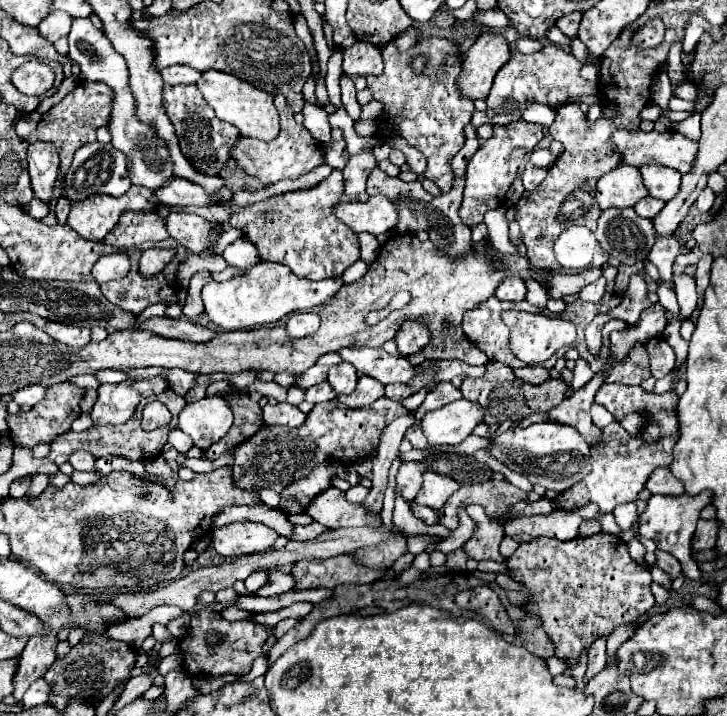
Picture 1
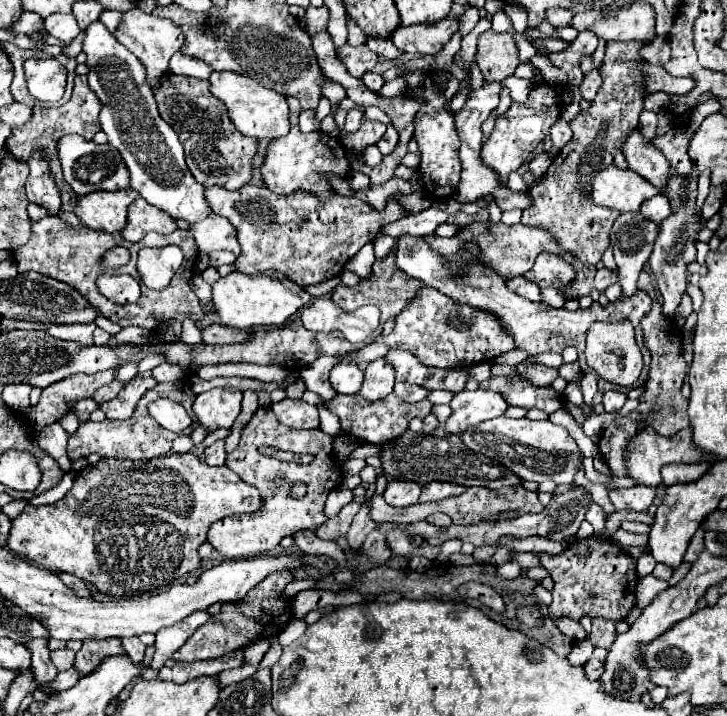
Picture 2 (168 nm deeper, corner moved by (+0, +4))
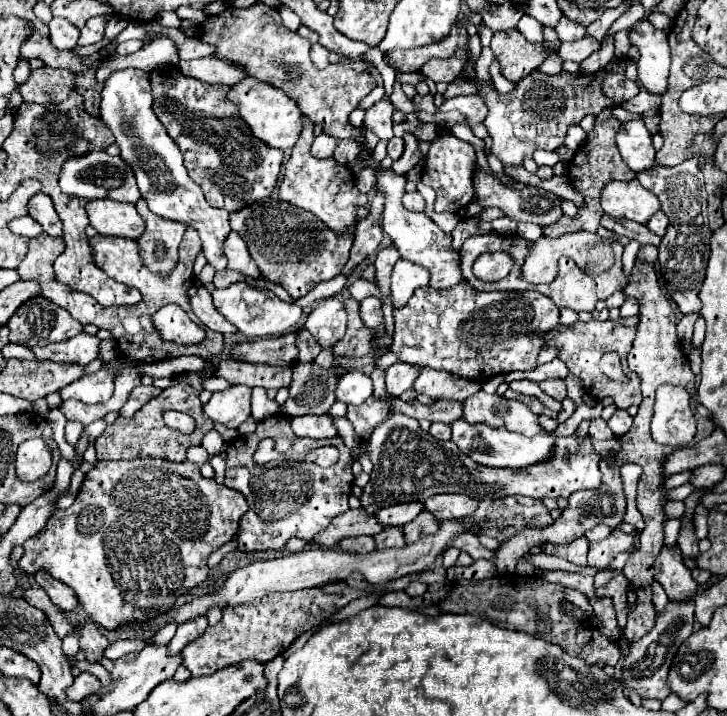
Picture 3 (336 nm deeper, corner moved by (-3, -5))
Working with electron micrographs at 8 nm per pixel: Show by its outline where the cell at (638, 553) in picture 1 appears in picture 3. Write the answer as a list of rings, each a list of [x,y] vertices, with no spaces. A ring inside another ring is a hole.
[[[655,581],[655,583],[653,583],[653,605],[655,605],[655,611],[663,611],[665,605],[667,605],[667,601],[669,601],[669,599],[667,599],[663,587]]]

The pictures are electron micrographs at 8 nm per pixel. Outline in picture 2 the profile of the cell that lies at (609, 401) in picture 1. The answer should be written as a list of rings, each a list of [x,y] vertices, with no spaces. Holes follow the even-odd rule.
[[[604,392],[604,400],[602,400],[604,410],[606,410],[606,412],[612,412],[612,410],[622,408],[624,402],[626,402],[626,398],[628,398],[628,396],[626,396],[624,392]]]

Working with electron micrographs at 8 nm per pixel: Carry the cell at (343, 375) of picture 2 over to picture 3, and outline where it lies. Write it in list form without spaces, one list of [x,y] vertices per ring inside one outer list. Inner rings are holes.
[[[361,371],[345,373],[339,379],[339,385],[335,389],[337,399],[347,405],[361,405],[367,397],[371,397],[371,393],[373,393],[371,379],[369,379],[369,375],[361,373]]]

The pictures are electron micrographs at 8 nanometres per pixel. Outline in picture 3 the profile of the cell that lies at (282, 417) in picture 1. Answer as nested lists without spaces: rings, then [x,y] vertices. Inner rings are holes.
[[[329,415],[321,417],[295,417],[291,419],[297,437],[311,437],[311,439],[325,439],[337,437],[337,427],[333,425]]]

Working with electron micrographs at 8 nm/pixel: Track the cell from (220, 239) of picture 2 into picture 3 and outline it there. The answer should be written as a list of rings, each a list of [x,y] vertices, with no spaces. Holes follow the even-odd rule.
[[[235,231],[229,233],[223,251],[225,251],[227,259],[229,259],[229,265],[227,265],[229,269],[241,271],[241,273],[245,273],[245,275],[251,277],[251,279],[259,279],[259,277],[261,277],[261,273],[259,273],[259,269],[257,269],[257,263],[251,259],[251,255],[249,255],[249,251],[247,251],[247,245],[245,245],[245,241],[239,237],[239,233],[235,233]]]

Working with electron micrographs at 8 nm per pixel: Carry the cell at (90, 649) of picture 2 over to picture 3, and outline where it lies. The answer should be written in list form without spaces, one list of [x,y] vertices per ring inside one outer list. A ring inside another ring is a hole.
[[[93,623],[79,625],[79,647],[85,651],[85,659],[89,663],[97,663],[103,659],[103,651],[107,649],[109,641],[105,635],[99,633],[99,629]]]

